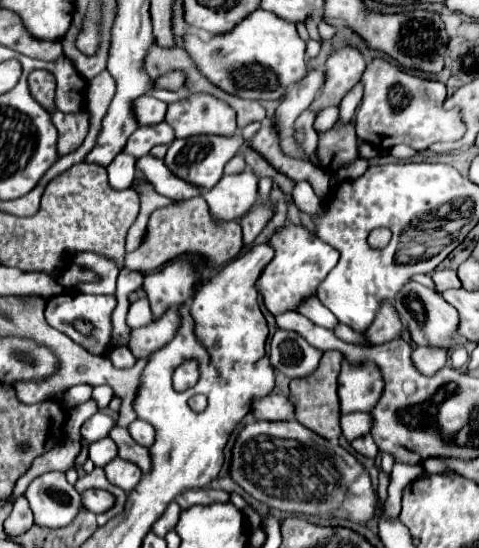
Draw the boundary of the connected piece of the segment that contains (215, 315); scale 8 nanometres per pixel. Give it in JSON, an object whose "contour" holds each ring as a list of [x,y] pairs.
{"contour":[[[269,243],[251,247],[247,253],[229,261],[217,275],[207,279],[195,293],[191,303],[191,315],[195,319],[195,333],[207,345],[217,371],[229,369],[237,363],[253,363],[265,355],[267,323],[257,305],[255,283],[261,277],[265,265],[271,263],[275,251]]]}

